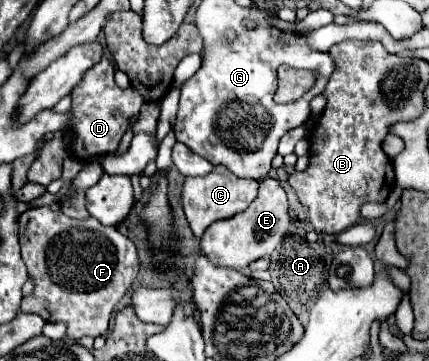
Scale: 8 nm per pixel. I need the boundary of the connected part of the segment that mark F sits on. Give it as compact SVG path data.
M34 207L20 215L18 237L28 275L36 281L34 293L22 299L22 313L36 313L42 319L68 325L68 337L98 337L108 333L114 305L130 289L138 275L140 261L136 245L116 227L104 227L98 219L72 219L60 209Z

